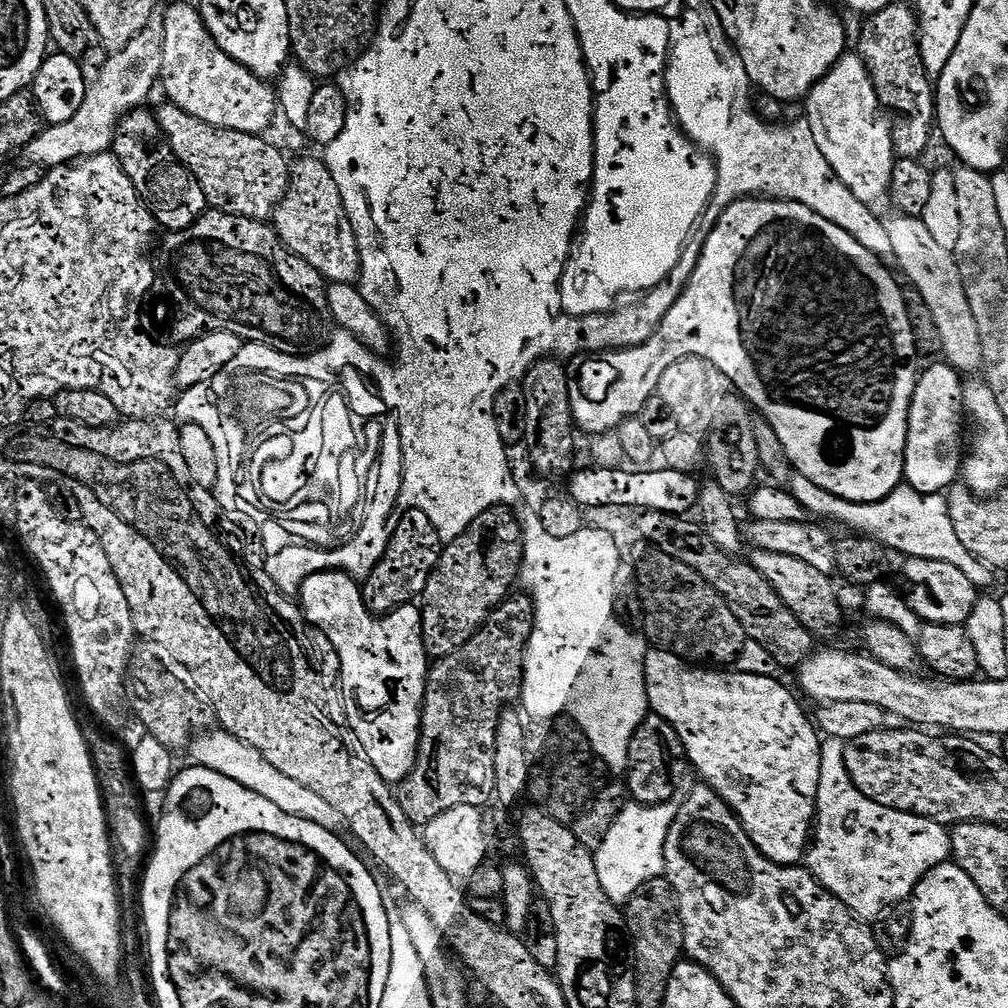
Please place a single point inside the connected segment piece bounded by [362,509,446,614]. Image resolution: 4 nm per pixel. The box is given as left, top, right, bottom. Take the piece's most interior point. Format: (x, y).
(414, 549)

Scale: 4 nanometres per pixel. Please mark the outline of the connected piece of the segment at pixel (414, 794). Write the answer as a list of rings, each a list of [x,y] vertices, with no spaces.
[[[527,594],[509,595],[495,613],[476,629],[469,640],[448,656],[441,656],[431,665],[428,684],[424,687],[424,707],[420,709],[420,745],[416,764],[398,786],[402,810],[413,825],[429,824],[438,814],[454,810],[454,806],[480,808],[493,799],[496,790],[494,758],[498,751],[496,731],[500,713],[511,700],[519,701],[524,687],[524,651],[536,625],[536,606]]]

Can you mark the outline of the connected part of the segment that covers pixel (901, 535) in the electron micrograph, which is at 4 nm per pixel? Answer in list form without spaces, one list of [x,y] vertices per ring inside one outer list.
[[[797,472],[793,473],[788,488],[803,509],[852,524],[860,528],[859,531],[868,533],[885,549],[903,552],[904,557],[909,559],[949,562],[952,566],[957,566],[970,582],[974,582],[977,591],[991,591],[996,582],[995,570],[962,544],[954,530],[948,499],[943,493],[922,492],[913,484],[902,482],[885,498],[868,503],[868,508],[865,508],[864,503],[856,504],[822,490],[812,479]]]

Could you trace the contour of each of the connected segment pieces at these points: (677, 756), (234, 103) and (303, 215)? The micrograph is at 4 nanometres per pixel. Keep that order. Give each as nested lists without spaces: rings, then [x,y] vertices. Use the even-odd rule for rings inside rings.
[[[645,716],[634,734],[628,755],[626,779],[628,788],[632,791],[631,799],[638,804],[664,804],[673,799],[677,795],[676,787],[684,776],[684,768],[686,769],[684,743],[681,742],[674,726],[670,726],[670,722],[661,716]]]
[[[176,4],[164,12],[166,26],[166,46],[162,54],[162,70],[160,84],[171,103],[176,104],[186,114],[198,118],[215,128],[229,128],[235,132],[245,132],[251,136],[267,133],[272,119],[278,116],[277,93],[259,76],[248,71],[238,62],[234,62],[222,49],[216,45],[212,35],[206,30],[204,19],[199,11],[188,4]]]
[[[323,159],[300,160],[291,165],[288,189],[274,213],[274,227],[280,241],[292,254],[310,262],[325,281],[334,284],[356,284],[359,281],[360,251],[354,226],[346,214],[338,182],[334,182]]]

